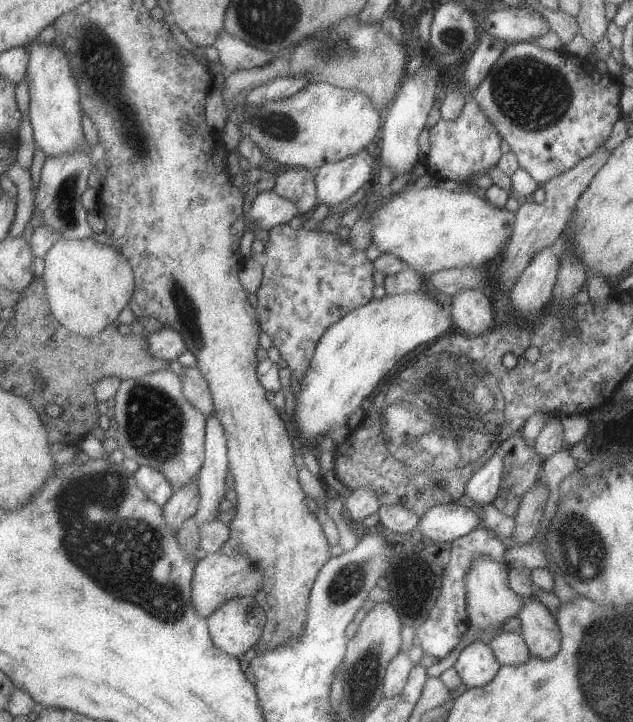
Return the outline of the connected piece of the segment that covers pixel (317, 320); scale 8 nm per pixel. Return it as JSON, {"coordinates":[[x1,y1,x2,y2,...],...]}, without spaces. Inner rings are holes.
{"coordinates":[[283,224,273,226,273,228,268,231,268,234,269,238,267,238,267,242,265,242,264,246,265,264,262,266,262,278,259,289,255,293,256,306,254,309,256,310,259,328,269,337,269,339,271,339,273,347,279,352,280,358,286,362,287,368,289,368,289,371,291,372,291,376,299,382,303,377,303,374,307,371,307,368,309,368,319,338,327,331,327,328,332,326,335,322,338,322,345,314,351,312,351,310,365,305,372,300,372,290,374,288,372,262,369,262,369,260,365,258,365,251,351,248,351,246,347,244,347,241,341,240,336,233,328,234,327,232,304,230,302,227,293,230,288,224]]}

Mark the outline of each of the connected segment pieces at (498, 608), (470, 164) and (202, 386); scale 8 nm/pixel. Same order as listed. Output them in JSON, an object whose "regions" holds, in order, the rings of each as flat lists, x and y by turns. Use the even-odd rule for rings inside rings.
{"regions":[[[477,554,471,562,469,568,465,568,465,576,463,576,463,588,465,588,465,612,467,616,467,634,461,638,461,641,447,657,437,660,431,667,425,669,427,677,439,677,443,672,450,669,457,660,459,652,479,640,487,642,489,638,493,638,495,634,499,634,501,624,507,622,507,618,517,616,517,612,523,606,523,597,513,592,508,585,509,567,504,562,495,562,485,554]],[[466,100,459,116,455,120,439,121,429,128,429,150,426,154,425,170,431,178,437,180,453,180,461,182,471,174,479,174,481,170,489,172,489,168,497,165,502,156,499,145,501,139,475,104,475,100]],[[195,365,183,367,178,377,180,378,183,396,191,403,191,406,202,412,205,418,214,410,207,381]]]}

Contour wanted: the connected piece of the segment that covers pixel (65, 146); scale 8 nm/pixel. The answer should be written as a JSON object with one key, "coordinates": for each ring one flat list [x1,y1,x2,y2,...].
{"coordinates":[[37,38,30,40,23,48,27,51,26,83,29,95,28,116,32,128,34,144,44,153,45,158,61,154,63,151,72,151,84,140,81,132,82,108,79,104,78,86,72,73,72,68,65,51,55,43,43,43]]}

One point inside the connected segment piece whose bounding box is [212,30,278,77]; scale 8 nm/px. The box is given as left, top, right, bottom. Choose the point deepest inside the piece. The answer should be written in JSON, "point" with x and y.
{"point":[233,54]}

